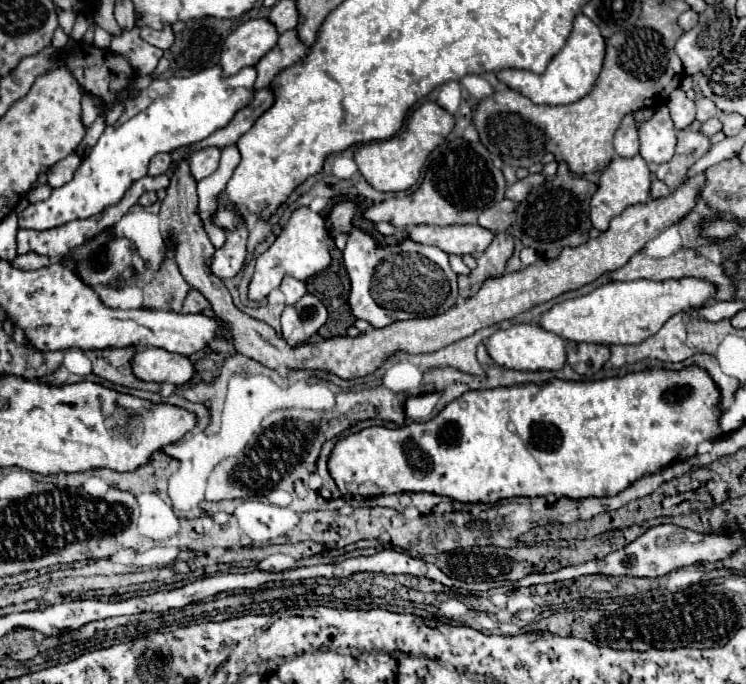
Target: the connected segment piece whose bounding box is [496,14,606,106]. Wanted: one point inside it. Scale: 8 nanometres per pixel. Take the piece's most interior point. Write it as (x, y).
(571, 74)

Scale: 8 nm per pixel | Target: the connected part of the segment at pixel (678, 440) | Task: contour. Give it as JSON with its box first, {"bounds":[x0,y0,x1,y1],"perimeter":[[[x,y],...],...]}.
{"bounds":[328,366,724,504],"perimeter":[[[686,366],[682,370],[664,370],[664,368],[652,368],[644,372],[628,372],[622,378],[604,378],[604,380],[584,380],[584,382],[568,382],[568,380],[553,379],[542,384],[522,384],[522,386],[510,386],[510,388],[492,388],[492,390],[470,390],[462,394],[460,398],[446,404],[438,416],[434,416],[428,422],[410,422],[400,428],[384,428],[384,426],[370,426],[356,434],[350,434],[342,438],[336,448],[332,450],[328,468],[330,476],[334,478],[336,486],[344,496],[378,496],[378,494],[398,494],[398,492],[428,492],[438,496],[448,496],[456,502],[482,502],[482,504],[494,504],[504,498],[514,496],[568,496],[572,494],[574,500],[578,498],[590,498],[590,496],[616,496],[618,492],[626,490],[634,480],[660,472],[664,466],[676,462],[676,460],[688,460],[696,454],[696,448],[700,442],[712,442],[720,438],[724,432],[720,430],[720,388],[714,384],[714,380],[708,376],[708,372],[700,366]]]}

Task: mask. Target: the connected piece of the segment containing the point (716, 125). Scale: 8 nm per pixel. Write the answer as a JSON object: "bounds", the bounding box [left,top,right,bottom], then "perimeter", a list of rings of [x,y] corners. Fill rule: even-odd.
{"bounds":[698,118,722,136],"perimeter":[[[710,118],[710,120],[706,120],[706,122],[702,122],[702,124],[698,126],[698,132],[702,132],[704,136],[712,136],[712,134],[716,134],[720,128],[722,128],[720,120],[718,120],[718,118]]]}

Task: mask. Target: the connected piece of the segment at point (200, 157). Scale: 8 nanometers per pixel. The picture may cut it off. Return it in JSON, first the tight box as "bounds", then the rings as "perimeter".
{"bounds":[190,148,222,180],"perimeter":[[[202,148],[202,150],[196,150],[190,156],[192,176],[196,180],[202,180],[202,178],[210,176],[212,172],[216,172],[218,162],[220,162],[220,154],[222,154],[220,148]]]}

